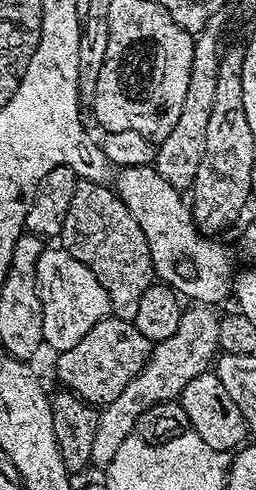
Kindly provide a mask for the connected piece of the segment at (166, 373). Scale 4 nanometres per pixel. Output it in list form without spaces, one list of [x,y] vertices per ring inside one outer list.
[[[198,303],[184,308],[181,327],[177,327],[177,332],[152,348],[147,366],[133,378],[129,387],[125,387],[125,391],[121,391],[121,395],[117,395],[117,399],[113,399],[113,403],[100,412],[97,436],[93,438],[92,466],[105,467],[110,463],[113,455],[117,455],[121,448],[121,443],[125,443],[125,439],[135,433],[137,419],[141,419],[149,407],[178,399],[181,391],[185,391],[185,383],[190,383],[192,379],[197,379],[197,375],[212,368],[219,349],[220,314],[215,312],[212,306]]]

